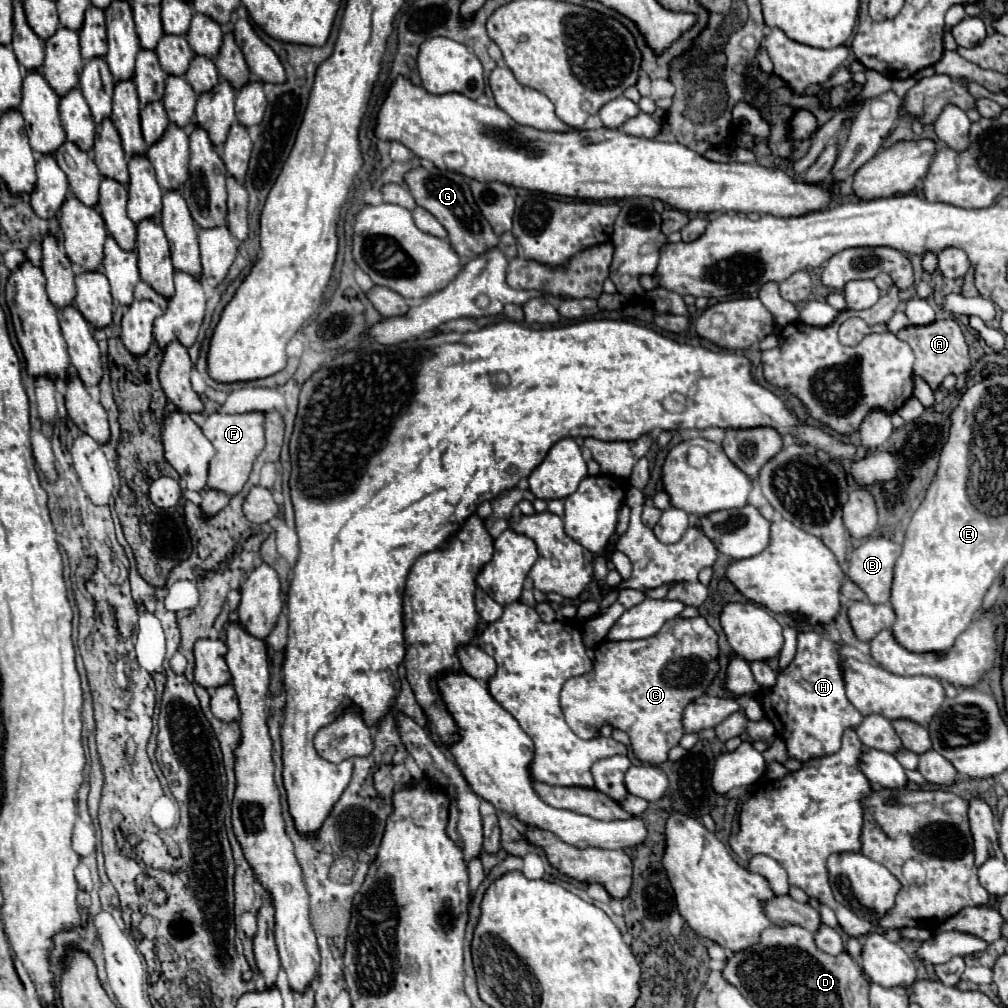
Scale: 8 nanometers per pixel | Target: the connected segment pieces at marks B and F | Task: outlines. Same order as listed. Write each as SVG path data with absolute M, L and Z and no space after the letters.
M866 538L854 552L848 568L848 578L856 582L872 604L890 600L890 586L894 578L894 564L902 546L888 538Z
M248 412L248 414L210 414L202 426L204 434L210 434L212 446L216 448L216 456L210 462L208 472L208 488L220 488L228 496L234 496L246 484L252 462L264 448L264 412Z

